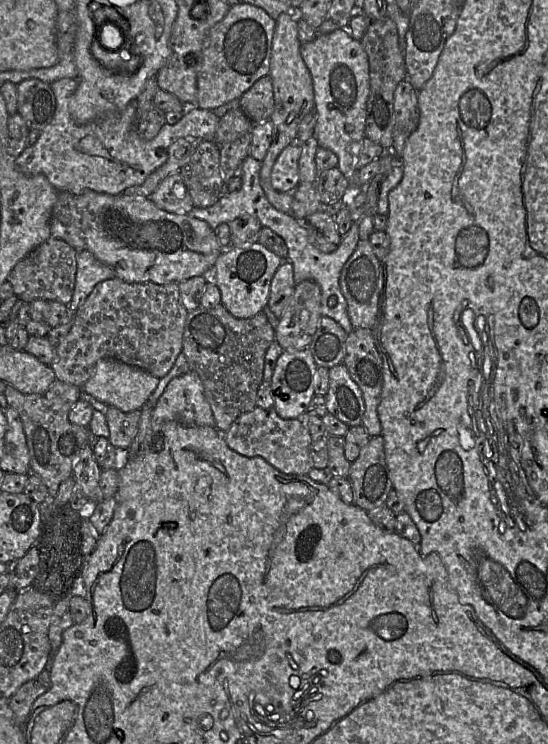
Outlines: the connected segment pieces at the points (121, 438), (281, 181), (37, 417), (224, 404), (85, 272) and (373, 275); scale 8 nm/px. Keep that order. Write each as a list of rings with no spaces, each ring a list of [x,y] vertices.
[[[109,406],[105,413],[110,431],[109,442],[122,454],[127,453],[137,436],[141,411],[123,412],[116,407]]]
[[[294,141],[278,156],[271,172],[271,184],[276,191],[292,193],[299,185],[299,159],[302,154],[301,144]]]
[[[56,379],[43,394],[23,394],[11,385],[4,393],[9,407],[18,412],[23,424],[30,455],[30,471],[42,480],[50,498],[55,498],[60,484],[73,476],[73,467],[82,449],[93,445],[95,440],[88,426],[72,424],[68,419],[82,391],[78,386]]]
[[[223,305],[212,309],[200,306],[188,312],[182,353],[186,356],[190,369],[198,374],[203,383],[216,428],[221,433],[227,432],[239,416],[257,407],[265,354],[275,336],[275,329],[263,312],[248,319],[234,317]]]
[[[79,251],[76,283],[72,300],[68,305],[69,311],[75,313],[97,284],[115,277],[113,268],[100,262],[91,252]]]
[[[369,239],[359,240],[355,251],[345,263],[340,275],[340,287],[353,328],[373,329],[381,307],[384,274],[382,262],[375,255]]]

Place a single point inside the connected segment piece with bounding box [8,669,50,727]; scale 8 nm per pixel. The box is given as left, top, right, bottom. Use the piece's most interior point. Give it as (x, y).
(21, 701)

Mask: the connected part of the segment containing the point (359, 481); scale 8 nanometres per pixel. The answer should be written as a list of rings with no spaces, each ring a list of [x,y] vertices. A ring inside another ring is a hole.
[[[381,435],[371,437],[358,458],[351,463],[349,475],[354,494],[354,504],[372,511],[386,506],[393,489]]]

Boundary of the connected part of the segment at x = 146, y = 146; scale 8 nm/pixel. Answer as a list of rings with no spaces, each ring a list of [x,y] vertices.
[[[62,78],[50,84],[56,97],[56,111],[52,121],[41,131],[34,145],[28,146],[16,158],[16,166],[26,175],[43,174],[58,192],[73,194],[93,190],[110,195],[121,194],[125,189],[139,186],[169,157],[169,148],[179,139],[215,140],[220,118],[228,111],[240,107],[240,99],[232,100],[215,110],[201,109],[197,106],[185,106],[182,119],[174,124],[165,124],[155,138],[145,140],[136,127],[137,99],[131,101],[119,114],[107,114],[87,124],[77,124],[70,112],[69,101],[78,86],[78,80]]]

